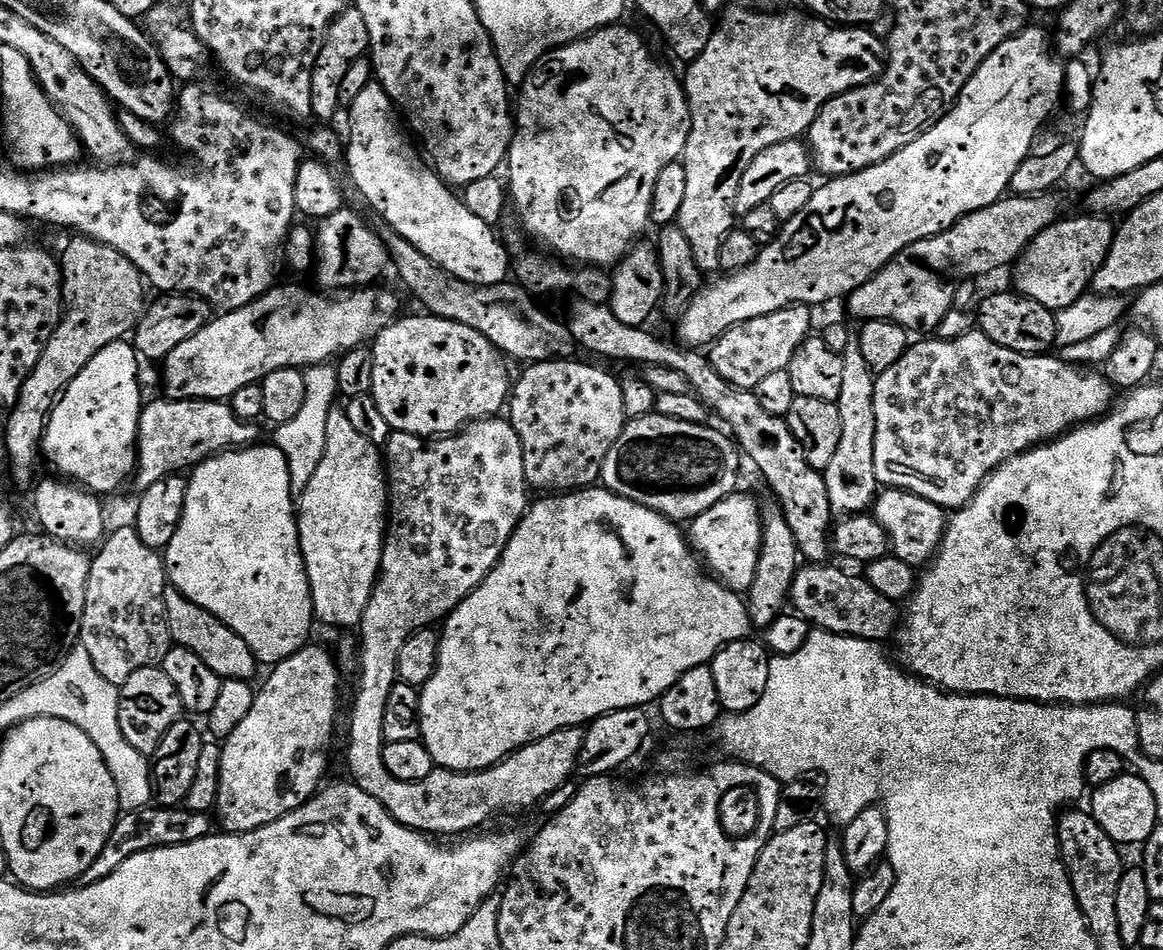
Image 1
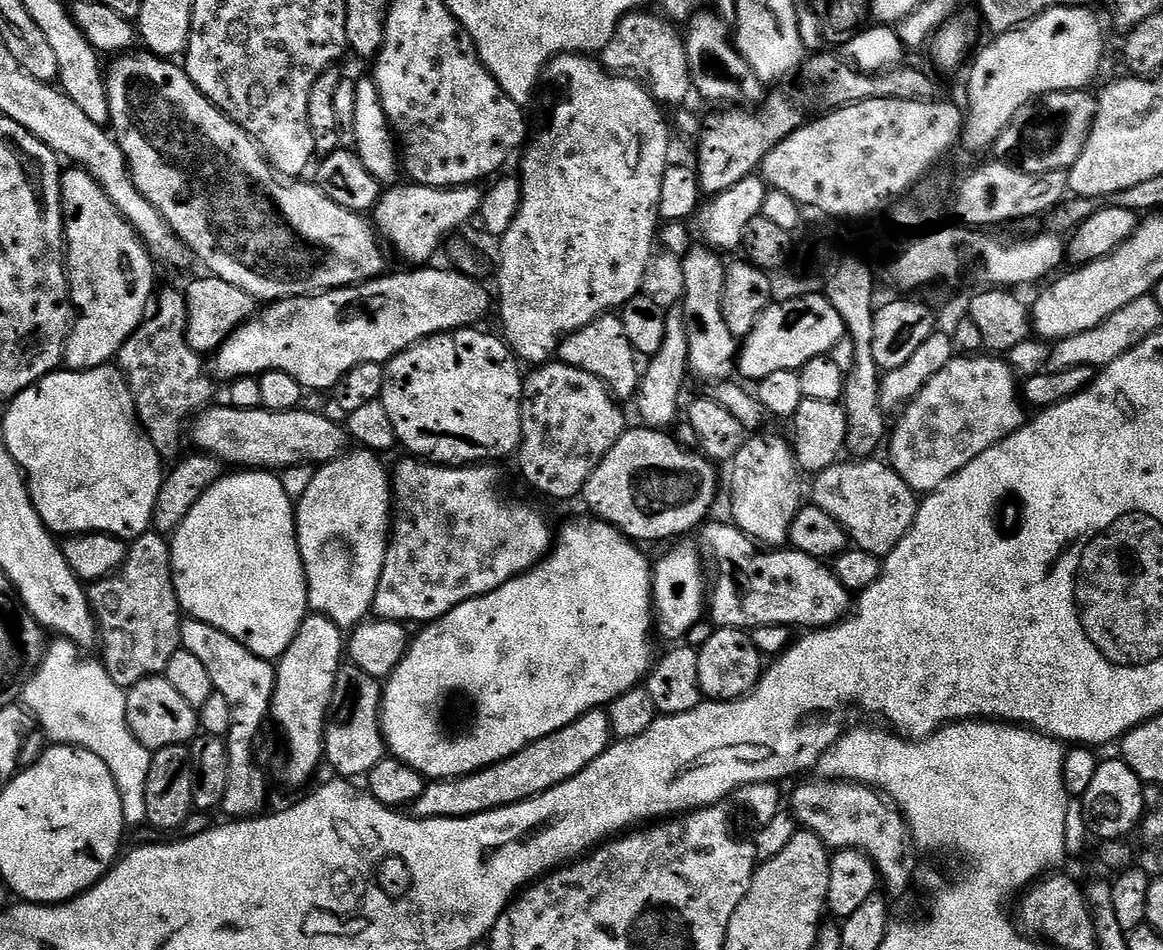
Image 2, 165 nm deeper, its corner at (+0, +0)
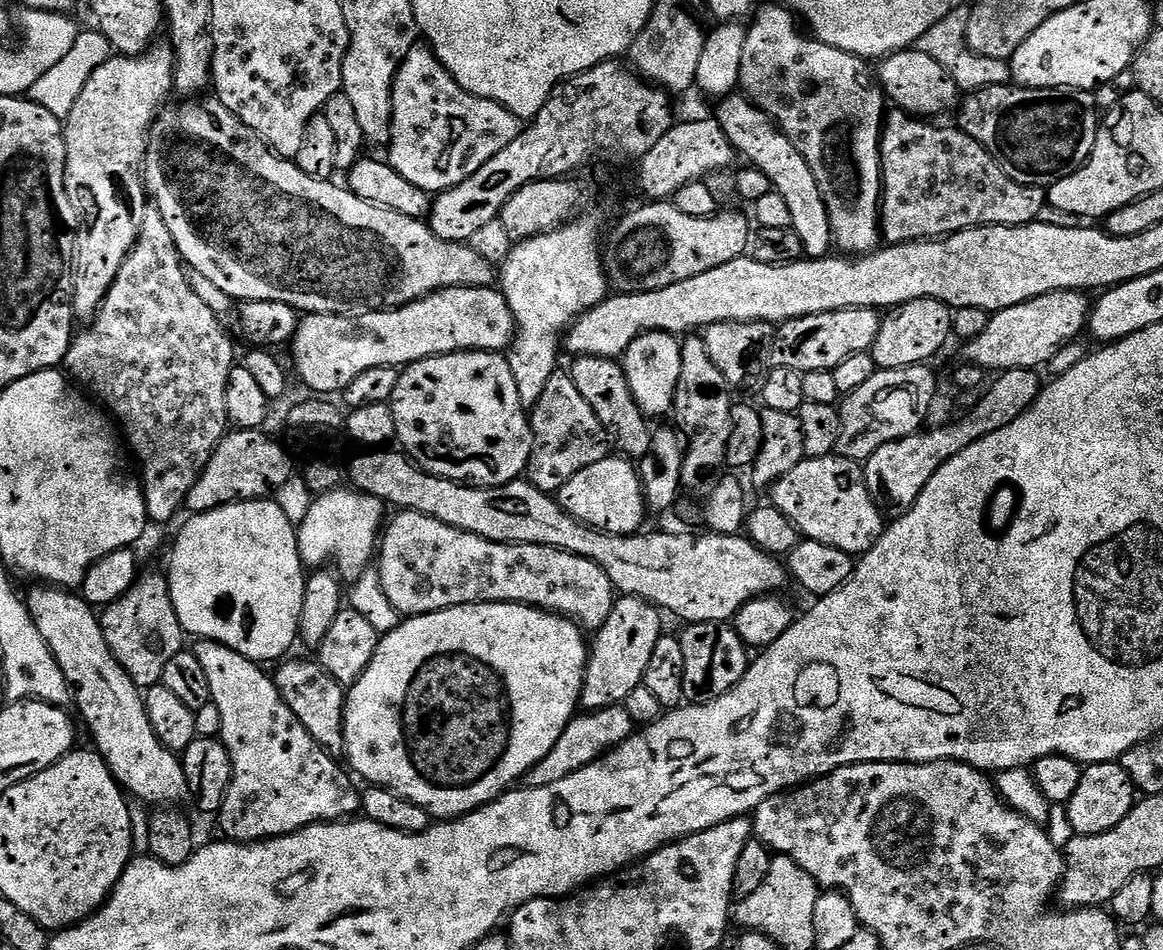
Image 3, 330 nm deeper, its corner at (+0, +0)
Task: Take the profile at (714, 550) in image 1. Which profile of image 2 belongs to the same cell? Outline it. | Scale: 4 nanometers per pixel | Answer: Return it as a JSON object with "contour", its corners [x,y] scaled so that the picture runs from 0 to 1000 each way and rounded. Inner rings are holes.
{"contour":[[[580,577],[567,591],[563,591],[561,600],[561,638],[562,661],[578,676],[592,668],[607,648],[607,598],[598,577]]]}

